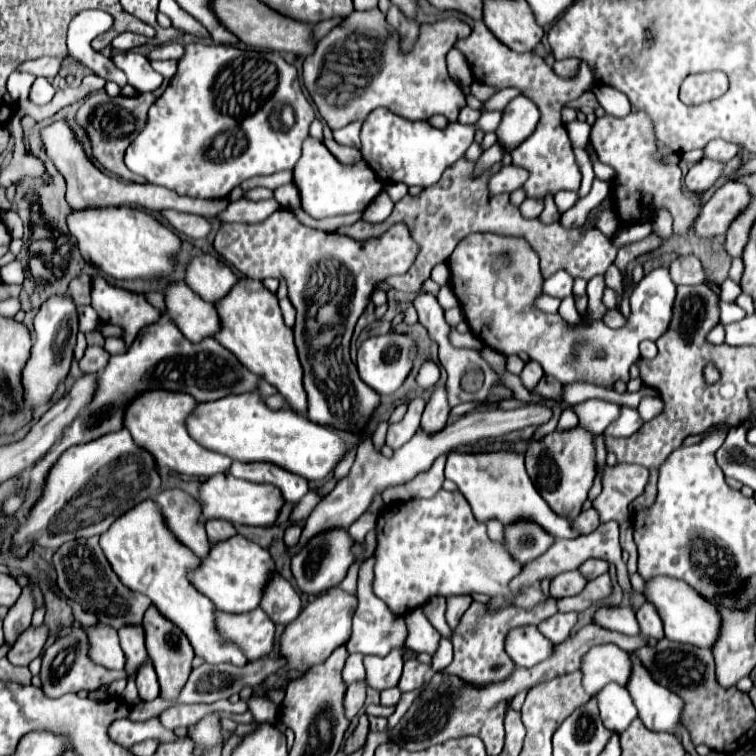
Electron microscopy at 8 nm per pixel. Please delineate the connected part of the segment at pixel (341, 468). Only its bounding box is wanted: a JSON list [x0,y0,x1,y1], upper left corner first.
[334,447,356,479]

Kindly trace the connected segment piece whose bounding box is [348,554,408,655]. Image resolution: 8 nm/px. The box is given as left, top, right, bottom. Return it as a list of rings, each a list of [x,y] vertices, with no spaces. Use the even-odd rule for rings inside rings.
[[[374,554],[370,559],[366,559],[362,565],[360,565],[360,573],[358,573],[358,607],[356,607],[356,613],[352,617],[352,637],[348,641],[348,653],[362,653],[362,655],[388,655],[392,649],[396,647],[404,647],[404,641],[406,641],[406,635],[408,635],[408,627],[406,627],[406,619],[402,615],[394,615],[388,605],[384,601],[380,601],[376,595],[372,595],[372,585],[374,573]]]

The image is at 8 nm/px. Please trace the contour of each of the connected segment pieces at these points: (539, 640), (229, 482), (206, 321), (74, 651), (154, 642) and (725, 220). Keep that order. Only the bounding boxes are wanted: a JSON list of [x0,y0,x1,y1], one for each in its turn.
[[504,625,552,667],[200,473,284,527],[164,281,220,341],[40,623,126,697],[142,605,194,699],[696,181,750,237]]

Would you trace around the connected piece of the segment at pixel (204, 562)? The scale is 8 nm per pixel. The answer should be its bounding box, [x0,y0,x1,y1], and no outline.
[188,535,274,613]

